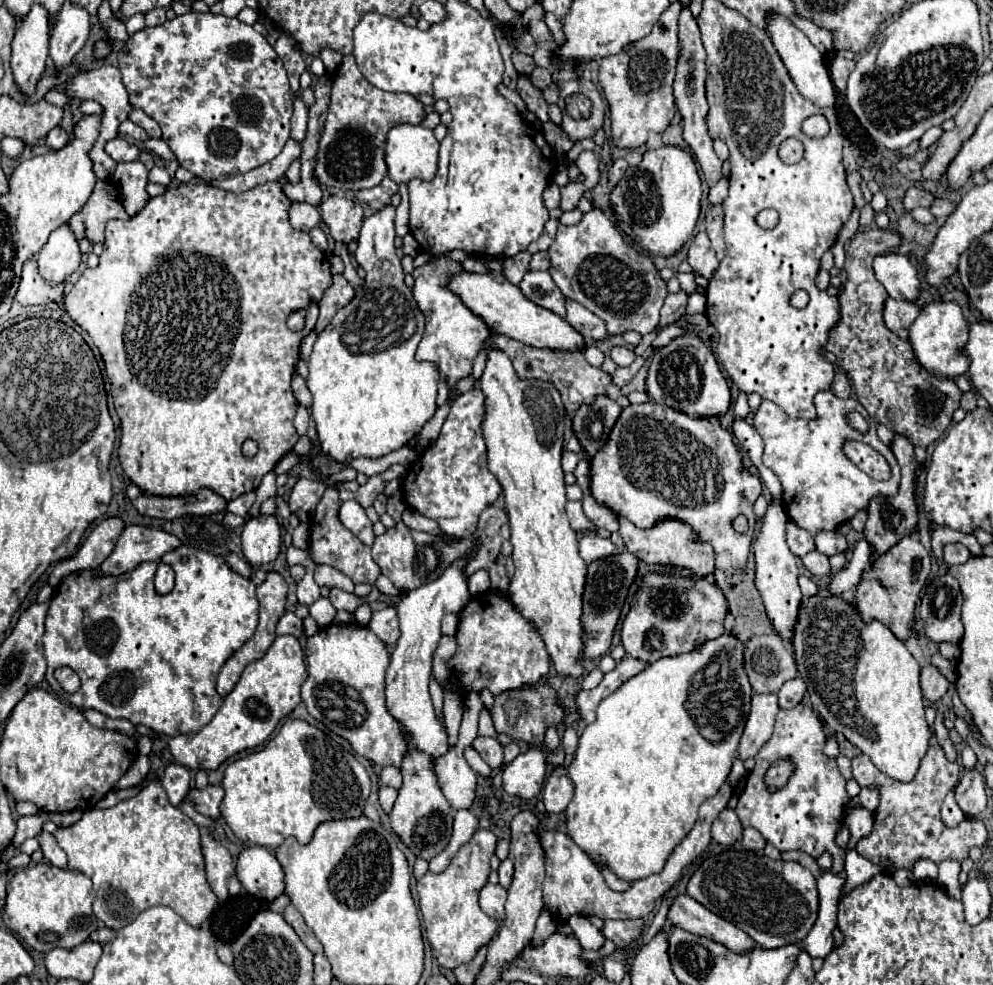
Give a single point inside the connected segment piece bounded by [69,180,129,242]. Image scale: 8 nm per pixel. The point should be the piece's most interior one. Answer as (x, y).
(104, 205)

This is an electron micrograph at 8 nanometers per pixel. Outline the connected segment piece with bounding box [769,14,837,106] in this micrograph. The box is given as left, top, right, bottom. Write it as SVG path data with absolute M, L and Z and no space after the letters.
M779 14L769 16L769 36L771 36L791 80L795 82L799 94L803 94L803 98L815 102L817 106L835 106L837 96L835 96L835 86L831 82L829 70L825 66L821 52L809 42L809 38L799 28L795 28L787 18L783 18Z

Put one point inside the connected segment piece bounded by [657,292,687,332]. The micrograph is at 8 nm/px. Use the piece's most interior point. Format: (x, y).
(674, 306)

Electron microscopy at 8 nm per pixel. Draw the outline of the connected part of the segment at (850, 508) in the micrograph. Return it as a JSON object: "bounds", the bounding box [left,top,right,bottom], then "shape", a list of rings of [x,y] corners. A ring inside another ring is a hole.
{"bounds":[753,390,901,536],"shape":[[[821,390],[815,396],[815,406],[819,416],[817,420],[793,420],[777,404],[763,400],[753,416],[753,426],[765,442],[763,464],[777,474],[783,486],[783,504],[787,516],[795,526],[807,530],[813,536],[819,534],[819,530],[835,530],[837,526],[849,522],[859,510],[867,510],[873,496],[895,496],[901,478],[901,468],[891,448],[885,446],[875,432],[875,420],[855,398],[841,400],[831,390]],[[853,410],[861,412],[869,422],[867,434],[861,434],[849,426],[847,414]],[[845,440],[859,440],[881,452],[889,466],[893,466],[891,478],[887,482],[877,482],[861,472],[847,456],[843,456],[841,446]]]}

